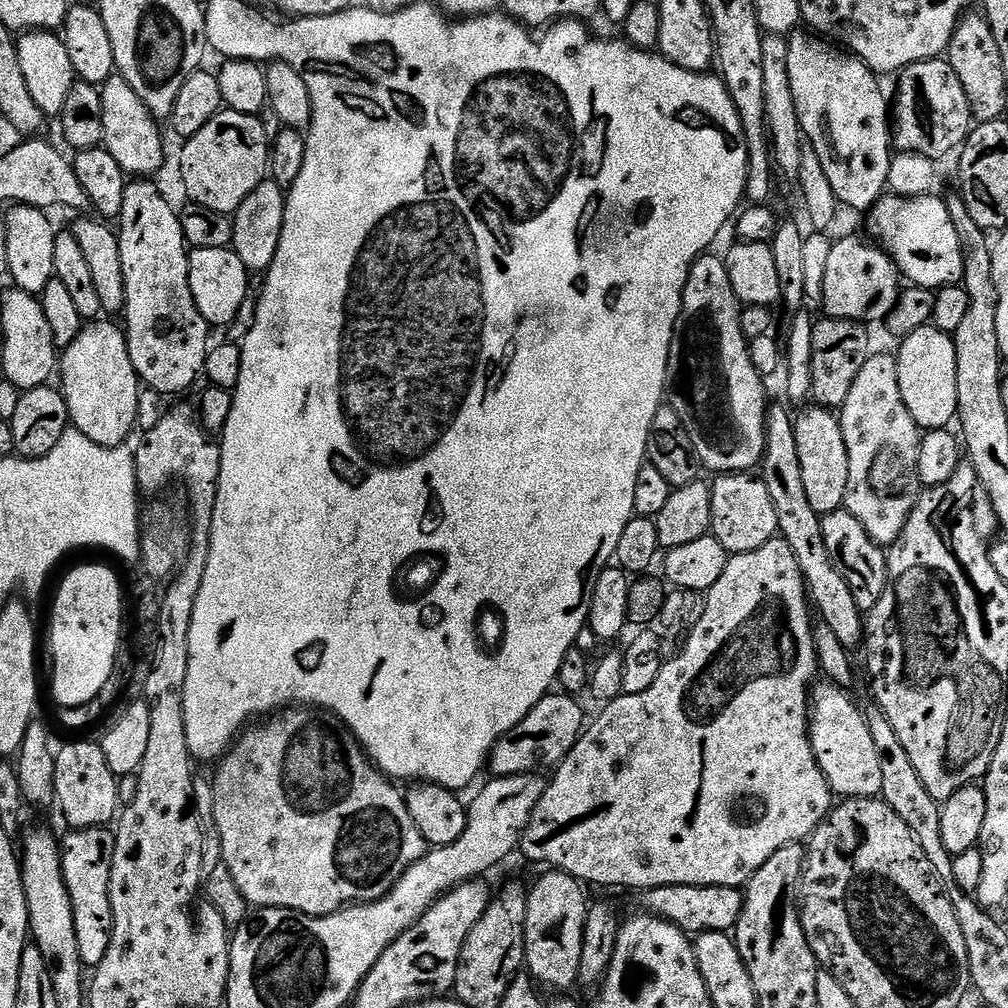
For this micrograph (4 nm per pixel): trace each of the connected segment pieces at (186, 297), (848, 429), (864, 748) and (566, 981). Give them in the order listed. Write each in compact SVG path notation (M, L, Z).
M136 178L131 182L125 183L124 197L122 198L122 210L118 217L118 235L120 238L120 249L122 250L122 274L126 282L126 302L124 303L124 310L122 313L123 323L126 325L126 335L128 338L128 353L130 354L130 362L134 366L137 376L145 385L148 384L156 392L165 392L166 395L172 396L175 392L184 392L196 379L202 376L204 371L204 364L207 362L207 356L210 351L210 343L208 344L208 332L210 332L210 325L204 321L202 314L198 310L198 306L194 302L194 294L190 294L190 278L188 277L188 254L189 247L184 243L184 235L182 234L182 226L180 225L179 211L174 207L168 205L166 197L160 193L160 188L148 178Z
M869 355L862 370L858 370L858 378L854 378L854 386L850 386L850 394L846 394L846 402L838 410L838 415L842 434L846 438L846 454L850 454L850 482L846 482L844 508L854 514L858 522L862 522L866 534L870 534L874 543L891 546L904 533L906 522L922 493L918 472L922 432L916 427L910 410L906 410L906 402L902 402L895 355Z
M817 683L810 696L808 736L812 740L814 758L837 797L879 797L882 773L878 753L874 751L874 738L870 738L864 713L859 707L856 709L855 702L844 693L847 691L842 690L841 685L823 683Z
M548 870L548 873L537 882L536 885L531 885L528 894L528 909L526 910L526 926L524 927L524 958L526 961L527 971L530 973L531 979L535 981L537 985L543 986L545 984L548 988L556 988L552 990L572 990L577 987L576 979L578 978L578 962L582 962L582 934L584 933L584 927L586 926L586 918L588 917L588 909L590 907L590 899L584 891L586 891L585 885L581 881L576 880L568 872L562 872L559 870Z

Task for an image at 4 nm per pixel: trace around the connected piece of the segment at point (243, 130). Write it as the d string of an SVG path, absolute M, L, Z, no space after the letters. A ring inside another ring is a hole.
M224 108L217 116L210 118L198 134L183 141L184 149L180 152L180 180L184 183L184 192L191 203L206 210L214 210L223 216L232 216L246 202L246 198L269 175L270 141L262 128L259 115L251 116Z

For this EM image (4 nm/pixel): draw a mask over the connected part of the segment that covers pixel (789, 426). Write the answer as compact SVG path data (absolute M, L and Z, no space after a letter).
M773 403L768 410L766 426L766 446L762 461L762 479L766 490L770 490L770 499L774 501L774 510L778 510L779 535L794 550L799 569L802 570L805 585L813 605L818 608L821 621L830 626L844 648L854 650L864 638L864 618L845 579L838 574L837 568L830 562L826 551L825 538L822 536L821 517L807 501L806 488L802 483L802 470L798 461L798 442L794 438L794 416L780 404Z

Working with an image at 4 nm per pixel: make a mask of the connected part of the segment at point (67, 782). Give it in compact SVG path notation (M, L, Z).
M76 740L56 752L55 803L60 804L60 812L69 829L111 825L117 819L118 809L121 807L120 788L116 784L119 784L118 778L110 770L110 766L106 766L106 754L102 754L99 743Z

